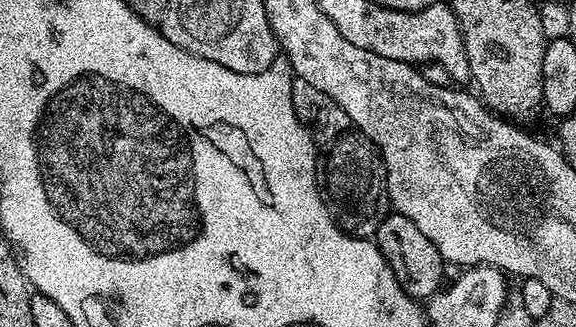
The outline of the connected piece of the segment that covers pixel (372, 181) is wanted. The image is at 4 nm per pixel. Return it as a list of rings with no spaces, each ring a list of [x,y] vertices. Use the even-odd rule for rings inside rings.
[[[356,131],[338,137],[328,148],[329,154],[320,158],[317,170],[317,187],[323,203],[343,232],[354,237],[372,238],[391,209],[381,150],[371,143],[371,139]]]

